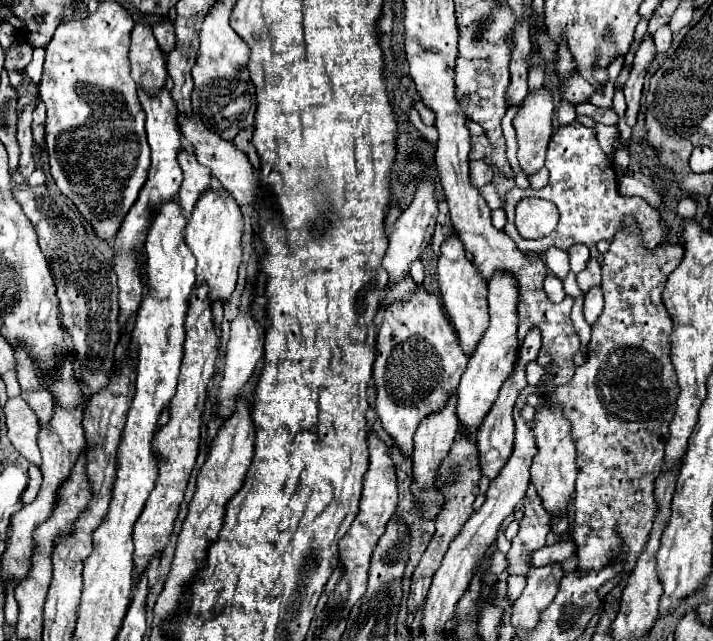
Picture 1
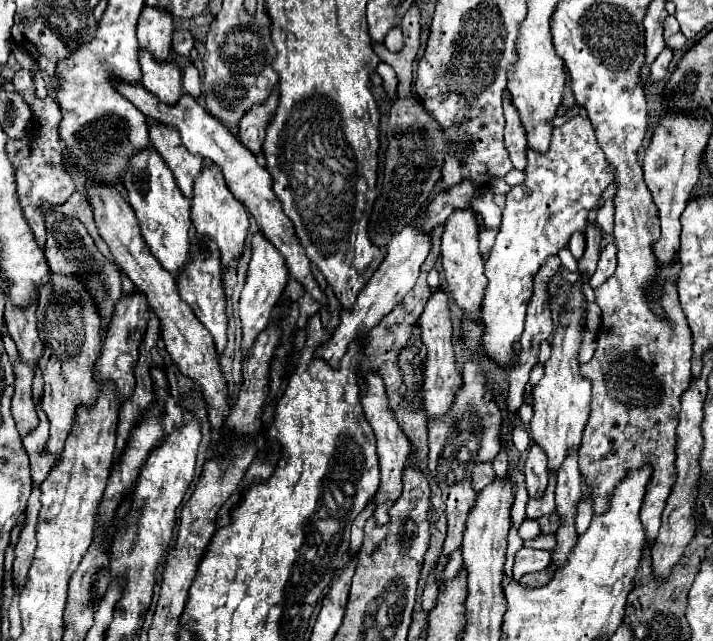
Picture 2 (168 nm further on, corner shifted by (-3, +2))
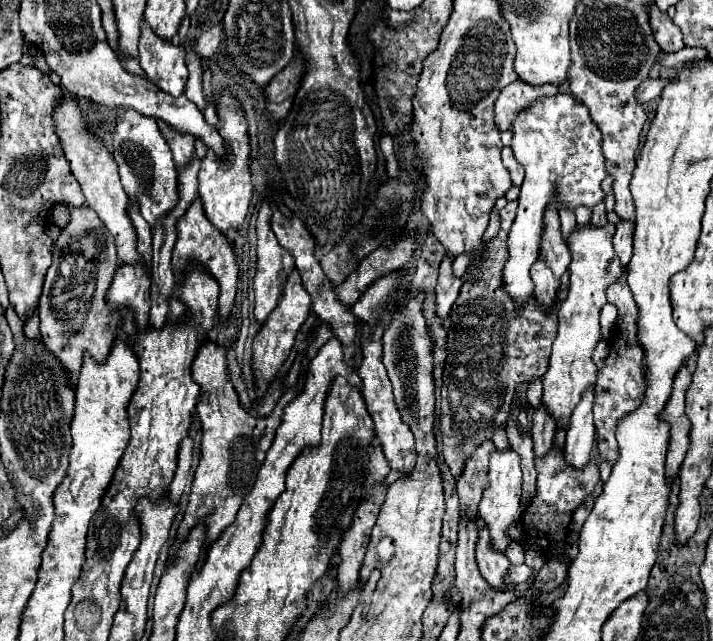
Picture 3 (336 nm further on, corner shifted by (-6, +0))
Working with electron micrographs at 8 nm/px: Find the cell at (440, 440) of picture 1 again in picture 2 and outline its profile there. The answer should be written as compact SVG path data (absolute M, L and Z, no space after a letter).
M434 292L428 300L428 306L424 308L420 316L420 328L422 328L422 342L428 348L428 358L426 358L426 378L424 378L424 410L428 420L440 420L444 414L450 412L454 404L454 396L462 386L462 374L456 366L454 360L454 350L452 350L452 324L448 316L448 298L444 292Z

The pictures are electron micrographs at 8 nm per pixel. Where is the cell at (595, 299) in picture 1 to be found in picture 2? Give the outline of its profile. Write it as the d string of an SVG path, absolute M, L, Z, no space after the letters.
M608 244L602 254L600 254L600 262L598 262L598 268L594 272L594 276L588 280L588 284L592 288L598 288L600 284L606 282L608 276L612 276L616 270L616 246L614 244Z

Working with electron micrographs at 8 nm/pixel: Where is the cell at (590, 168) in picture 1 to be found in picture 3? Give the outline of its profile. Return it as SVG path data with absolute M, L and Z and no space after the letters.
M557 94L551 98L539 98L529 108L519 112L511 124L511 132L511 150L525 170L525 182L519 194L517 218L507 238L511 258L503 268L503 290L507 290L513 300L525 302L533 292L529 268L539 256L543 212L547 204L555 196L559 208L569 206L575 210L579 204L587 204L589 208L597 206L603 198L601 182L607 176L607 170L601 152L601 132L591 120L587 106L577 102L573 96Z

